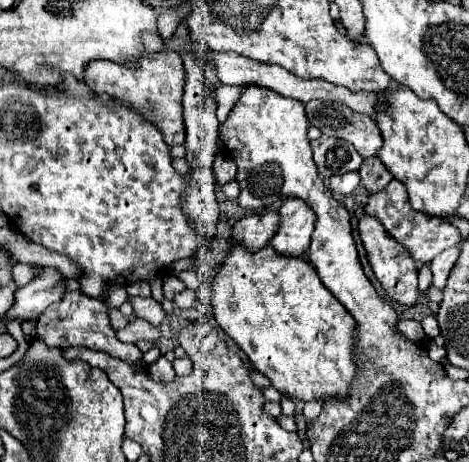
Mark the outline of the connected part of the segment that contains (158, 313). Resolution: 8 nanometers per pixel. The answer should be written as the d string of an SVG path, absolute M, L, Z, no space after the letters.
M132 298L132 304L134 304L134 314L138 318L152 322L154 326L160 326L160 322L166 318L166 312L154 298Z

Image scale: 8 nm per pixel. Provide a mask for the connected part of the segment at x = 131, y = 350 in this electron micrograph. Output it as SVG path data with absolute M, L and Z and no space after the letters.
M82 292L66 294L62 302L52 304L36 322L36 338L42 340L48 348L68 348L68 346L86 346L92 350L108 352L114 358L130 360L132 364L142 358L142 352L134 344L124 344L116 338L116 332L110 328L110 320L106 316L106 304L102 300L94 300L84 296Z

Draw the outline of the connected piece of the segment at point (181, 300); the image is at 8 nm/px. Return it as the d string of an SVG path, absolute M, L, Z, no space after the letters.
M186 288L184 292L180 292L180 294L174 298L174 302L176 302L178 308L192 308L194 302L196 302L196 292L190 290L190 288Z

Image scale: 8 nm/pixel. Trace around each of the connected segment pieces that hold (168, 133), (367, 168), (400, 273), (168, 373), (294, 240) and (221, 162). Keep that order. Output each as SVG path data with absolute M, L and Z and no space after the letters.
M156 52L150 56L142 56L142 64L138 70L126 68L124 64L114 64L110 60L94 60L94 64L86 66L86 80L94 92L122 96L126 104L138 104L138 108L150 108L154 112L152 124L164 132L166 144L182 144L184 142L184 124L182 124L182 92L186 84L186 70L180 54L176 52Z
M378 156L366 158L362 162L362 166L358 168L358 172L360 172L362 184L368 192L378 192L392 180L392 174L386 170L382 160L378 160Z
M364 214L358 222L358 230L362 236L362 244L368 252L368 262L372 266L376 278L380 280L382 288L390 294L392 300L396 300L404 306L416 304L416 300L418 300L418 268L416 268L416 262L412 260L410 252L406 252L406 248L402 248L402 244L398 244L398 240L394 240L374 216Z
M160 356L154 364L150 364L148 370L150 370L150 376L152 376L154 380L172 380L172 378L176 376L172 364L170 364L164 356Z
M288 198L280 210L280 226L272 236L270 246L284 256L302 256L310 248L310 234L314 230L316 216L304 200Z
M218 154L214 160L214 176L218 184L226 184L236 178L236 160L232 156Z

